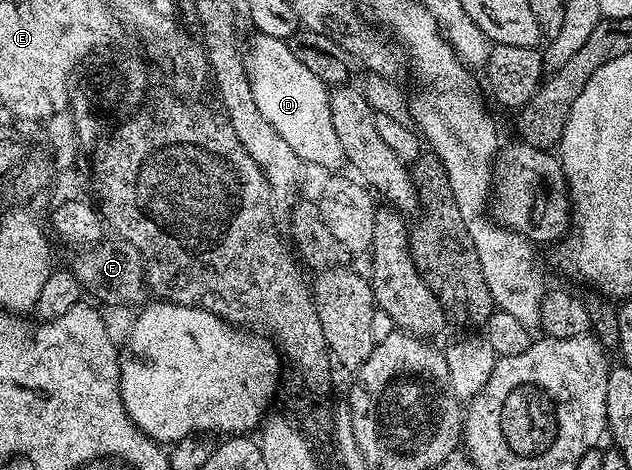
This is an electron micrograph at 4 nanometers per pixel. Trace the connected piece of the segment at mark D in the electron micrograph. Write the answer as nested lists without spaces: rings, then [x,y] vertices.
[[[252,33],[246,43],[245,57],[253,100],[278,136],[308,167],[320,166],[327,170],[323,172],[338,171],[345,159],[341,140],[337,140],[337,132],[333,132],[328,87],[293,56],[288,43],[282,38]]]

